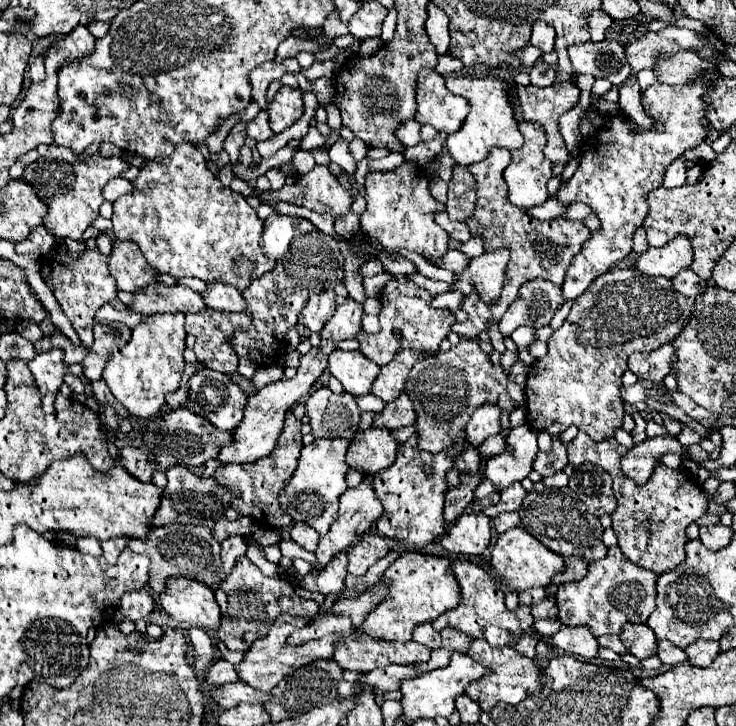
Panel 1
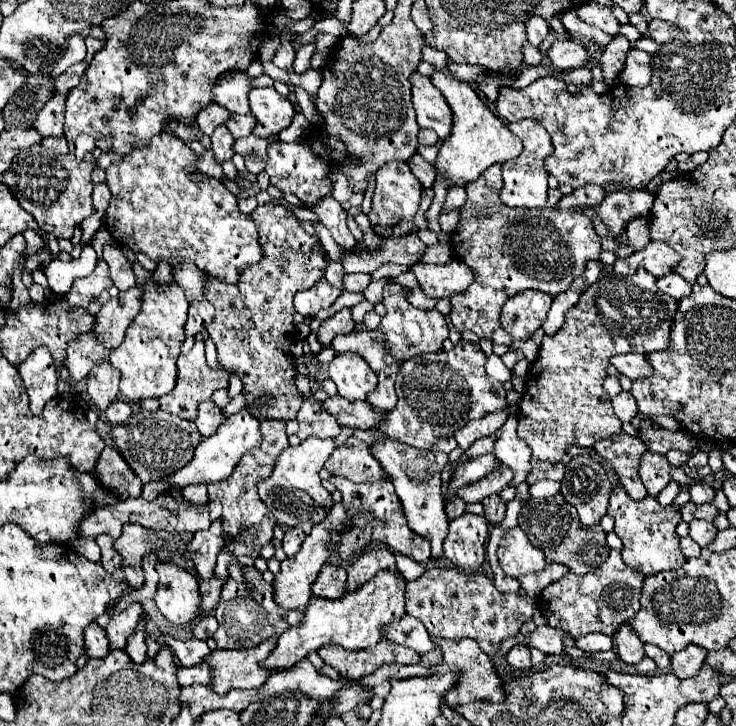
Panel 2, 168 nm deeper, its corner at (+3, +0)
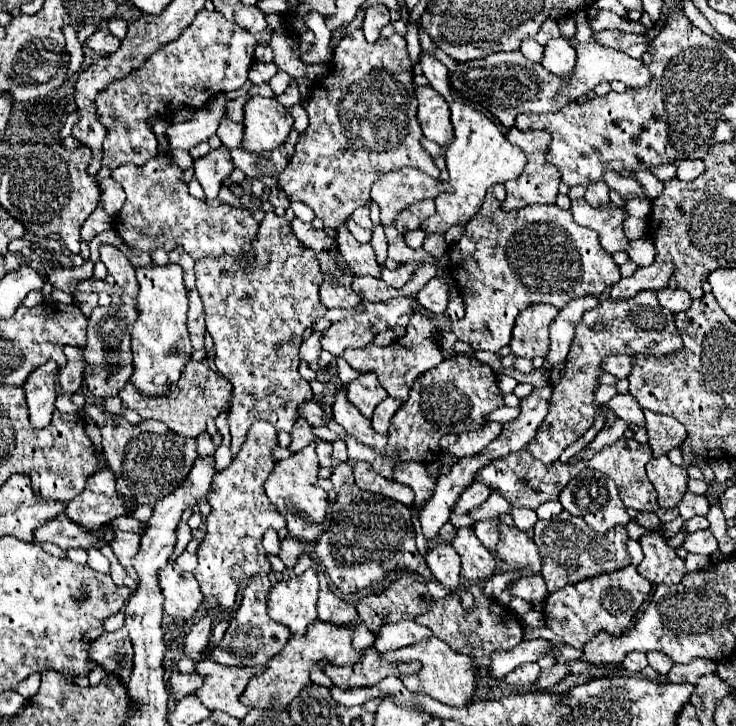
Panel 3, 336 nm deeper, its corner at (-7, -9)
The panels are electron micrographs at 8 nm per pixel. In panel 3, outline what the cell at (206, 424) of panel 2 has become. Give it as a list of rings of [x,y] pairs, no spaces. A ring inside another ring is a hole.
[[[203,434],[203,436],[199,436],[197,438],[197,442],[199,442],[199,456],[213,456],[213,452],[215,452],[215,442],[213,442],[213,436],[211,434]]]

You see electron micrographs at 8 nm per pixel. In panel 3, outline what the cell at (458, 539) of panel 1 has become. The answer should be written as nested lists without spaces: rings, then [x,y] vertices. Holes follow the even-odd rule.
[[[459,528],[453,538],[453,548],[461,556],[461,578],[483,582],[495,572],[495,556],[479,542],[473,528]]]

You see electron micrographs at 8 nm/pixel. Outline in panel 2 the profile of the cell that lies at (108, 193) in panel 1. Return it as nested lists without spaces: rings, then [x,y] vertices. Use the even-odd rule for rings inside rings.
[[[105,183],[95,185],[95,189],[93,189],[93,207],[95,207],[95,211],[105,213],[105,209],[107,209],[107,205],[109,205],[109,199],[111,199],[109,187],[107,187]]]

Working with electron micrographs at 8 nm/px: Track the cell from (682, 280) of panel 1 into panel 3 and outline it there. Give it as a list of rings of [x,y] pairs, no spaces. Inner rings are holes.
[[[663,288],[657,292],[659,304],[667,310],[671,310],[673,314],[683,312],[691,306],[691,296],[687,290],[675,290],[675,288]]]

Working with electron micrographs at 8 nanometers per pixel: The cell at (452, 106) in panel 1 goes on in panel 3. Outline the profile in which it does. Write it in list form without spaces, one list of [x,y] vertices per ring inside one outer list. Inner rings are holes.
[[[417,86],[415,96],[419,102],[417,116],[421,122],[423,136],[441,146],[447,146],[453,140],[453,124],[449,118],[447,102],[431,86],[425,86],[425,88]]]

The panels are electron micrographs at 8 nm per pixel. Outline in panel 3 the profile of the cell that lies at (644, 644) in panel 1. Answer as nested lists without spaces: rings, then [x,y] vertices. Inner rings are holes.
[[[633,650],[633,652],[629,652],[629,654],[625,656],[623,666],[625,666],[625,670],[629,670],[629,672],[641,672],[641,670],[647,666],[647,658],[645,658],[643,652]]]

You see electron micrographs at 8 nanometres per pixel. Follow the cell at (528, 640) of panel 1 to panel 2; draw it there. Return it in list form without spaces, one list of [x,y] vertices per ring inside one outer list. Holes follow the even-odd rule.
[[[513,647],[509,653],[507,653],[507,663],[513,667],[513,669],[531,669],[531,655],[529,655],[529,649],[527,647]]]

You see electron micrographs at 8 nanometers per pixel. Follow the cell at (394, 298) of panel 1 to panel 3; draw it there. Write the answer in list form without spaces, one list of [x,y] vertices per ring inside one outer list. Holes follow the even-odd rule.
[[[413,312],[411,322],[405,328],[405,334],[399,340],[395,340],[393,344],[389,344],[385,348],[379,348],[375,344],[369,344],[363,348],[347,348],[343,352],[343,358],[357,372],[375,372],[379,378],[379,384],[387,390],[387,394],[405,402],[407,394],[411,390],[411,382],[415,382],[415,378],[419,374],[427,372],[443,362],[441,336],[443,336],[443,330],[439,330],[429,316],[425,316],[421,312]]]

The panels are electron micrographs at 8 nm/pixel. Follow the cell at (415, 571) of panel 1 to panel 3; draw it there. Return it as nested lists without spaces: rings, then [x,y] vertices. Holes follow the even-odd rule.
[[[315,620],[311,624],[311,628],[307,628],[307,632],[303,636],[291,636],[289,642],[285,644],[285,648],[273,656],[271,662],[267,662],[267,670],[261,674],[255,674],[247,686],[247,690],[243,692],[243,702],[251,704],[253,708],[277,708],[283,710],[289,706],[289,702],[299,696],[299,692],[307,686],[311,686],[311,678],[309,678],[309,670],[311,666],[315,666],[319,660],[329,660],[335,666],[351,666],[357,660],[361,660],[361,656],[365,654],[365,650],[355,650],[351,640],[353,640],[353,630],[355,626],[337,626],[331,622],[323,622],[323,620]]]

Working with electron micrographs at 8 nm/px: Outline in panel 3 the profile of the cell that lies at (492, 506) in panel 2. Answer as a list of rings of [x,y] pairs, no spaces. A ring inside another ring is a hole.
[[[495,516],[495,518],[491,518],[491,520],[481,520],[481,522],[477,522],[473,528],[475,528],[477,538],[479,538],[491,552],[495,552],[495,546],[497,546],[497,542],[499,542],[499,518]]]

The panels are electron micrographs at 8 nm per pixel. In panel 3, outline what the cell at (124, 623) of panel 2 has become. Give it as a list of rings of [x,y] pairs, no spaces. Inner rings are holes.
[[[125,628],[101,634],[89,646],[89,656],[97,664],[101,664],[107,672],[115,672],[127,684],[133,664],[133,650]]]

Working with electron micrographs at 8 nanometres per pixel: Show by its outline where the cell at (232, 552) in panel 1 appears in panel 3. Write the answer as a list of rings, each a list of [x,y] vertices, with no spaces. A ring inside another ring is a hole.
[[[205,612],[205,616],[201,620],[197,620],[195,626],[191,626],[189,634],[185,636],[183,640],[183,646],[185,646],[185,654],[193,660],[199,660],[201,652],[207,648],[207,640],[209,640],[209,634],[211,634],[211,628],[213,628],[213,616],[211,612]]]

